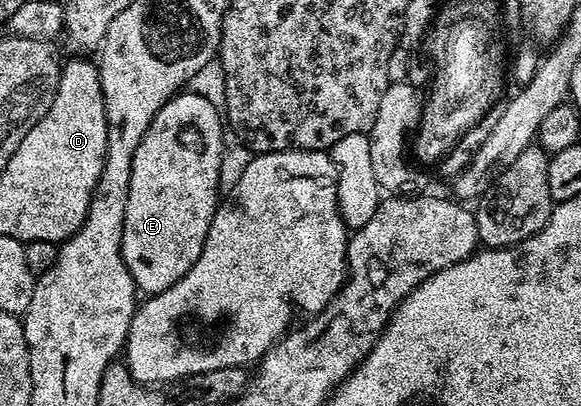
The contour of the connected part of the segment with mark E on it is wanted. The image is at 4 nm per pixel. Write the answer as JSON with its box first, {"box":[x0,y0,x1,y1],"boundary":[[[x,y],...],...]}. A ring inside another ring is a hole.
{"box":[123,90,225,293],"boundary":[[[183,90],[157,113],[145,138],[137,146],[127,187],[123,261],[140,293],[169,290],[169,286],[185,278],[193,262],[197,262],[217,207],[214,192],[220,191],[219,167],[225,147],[223,128],[225,132],[225,120],[216,104],[209,102],[209,98],[201,98],[201,94]]]}

